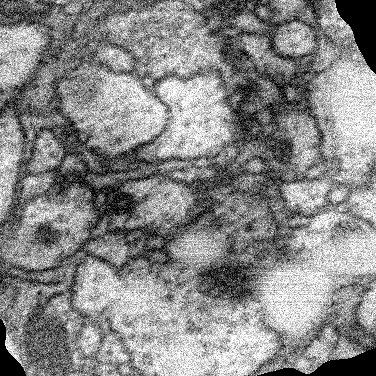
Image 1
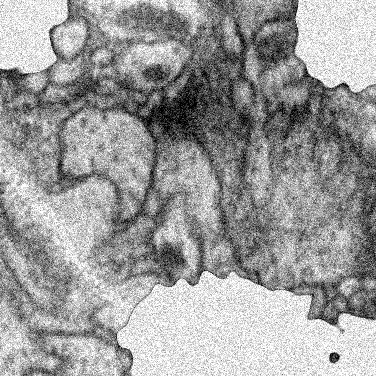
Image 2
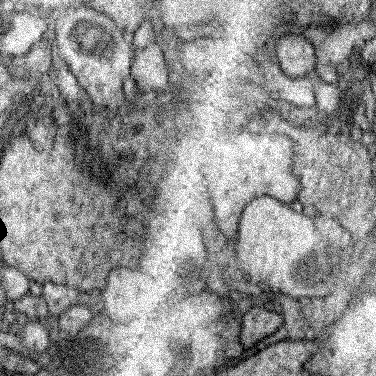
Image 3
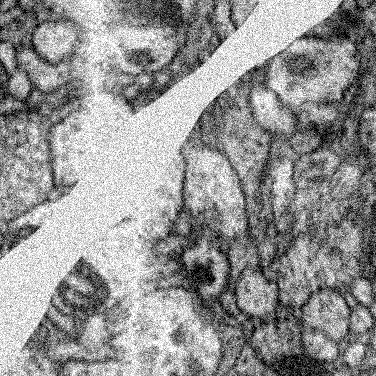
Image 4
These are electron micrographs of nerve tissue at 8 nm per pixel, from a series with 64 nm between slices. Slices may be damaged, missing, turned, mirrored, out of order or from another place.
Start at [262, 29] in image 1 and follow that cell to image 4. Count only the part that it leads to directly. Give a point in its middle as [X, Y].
[19, 88]

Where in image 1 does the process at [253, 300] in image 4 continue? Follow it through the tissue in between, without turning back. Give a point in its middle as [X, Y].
[96, 286]

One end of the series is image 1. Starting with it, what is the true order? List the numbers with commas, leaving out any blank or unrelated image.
1, 3, 2, 4

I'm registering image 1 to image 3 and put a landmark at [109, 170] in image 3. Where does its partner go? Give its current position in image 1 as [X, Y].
[219, 264]

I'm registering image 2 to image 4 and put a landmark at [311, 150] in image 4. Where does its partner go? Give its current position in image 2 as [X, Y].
[282, 135]

